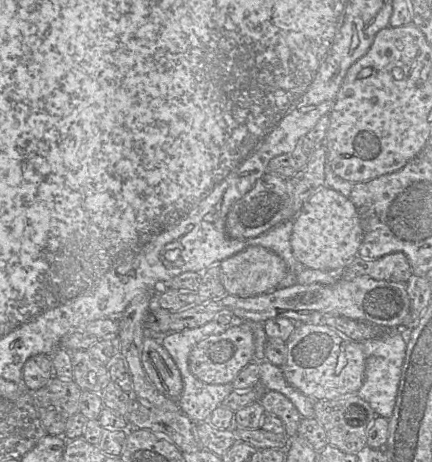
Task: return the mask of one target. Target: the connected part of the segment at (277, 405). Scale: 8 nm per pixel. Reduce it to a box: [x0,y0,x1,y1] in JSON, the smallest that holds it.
[259,391,302,438]

